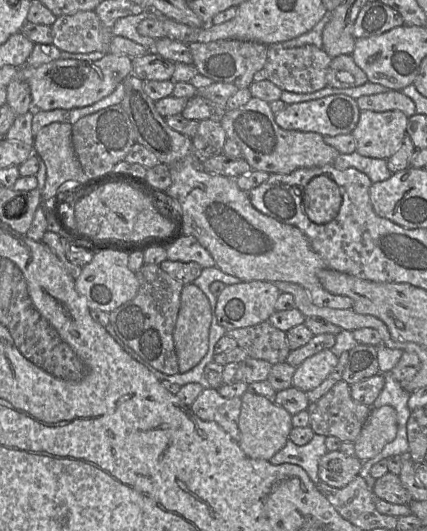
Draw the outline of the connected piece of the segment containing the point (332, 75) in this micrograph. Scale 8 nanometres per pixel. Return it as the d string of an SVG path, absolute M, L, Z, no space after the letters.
M339 55L332 58L326 72L328 87L353 88L367 82L367 75L356 65L351 55Z

